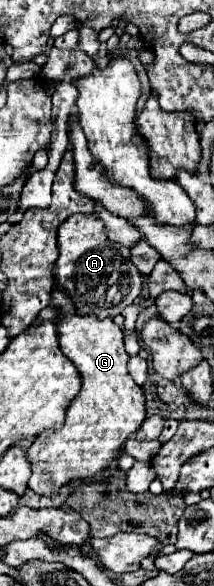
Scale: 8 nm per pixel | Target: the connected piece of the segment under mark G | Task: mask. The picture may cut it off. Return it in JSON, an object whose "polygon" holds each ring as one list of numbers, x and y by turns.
{"polygon":[[55,285,51,305,59,311,55,325,59,347,63,355,77,367,81,375,81,391,71,401,65,425,57,431,49,429,37,435,35,443,27,449,31,463,29,489,37,495,55,495,59,489,83,477,93,477,105,469,113,457,119,455,123,443,137,433,145,421,145,395,143,389,129,377,123,347,123,331,111,319,97,319,93,315,79,315,67,293]]}

